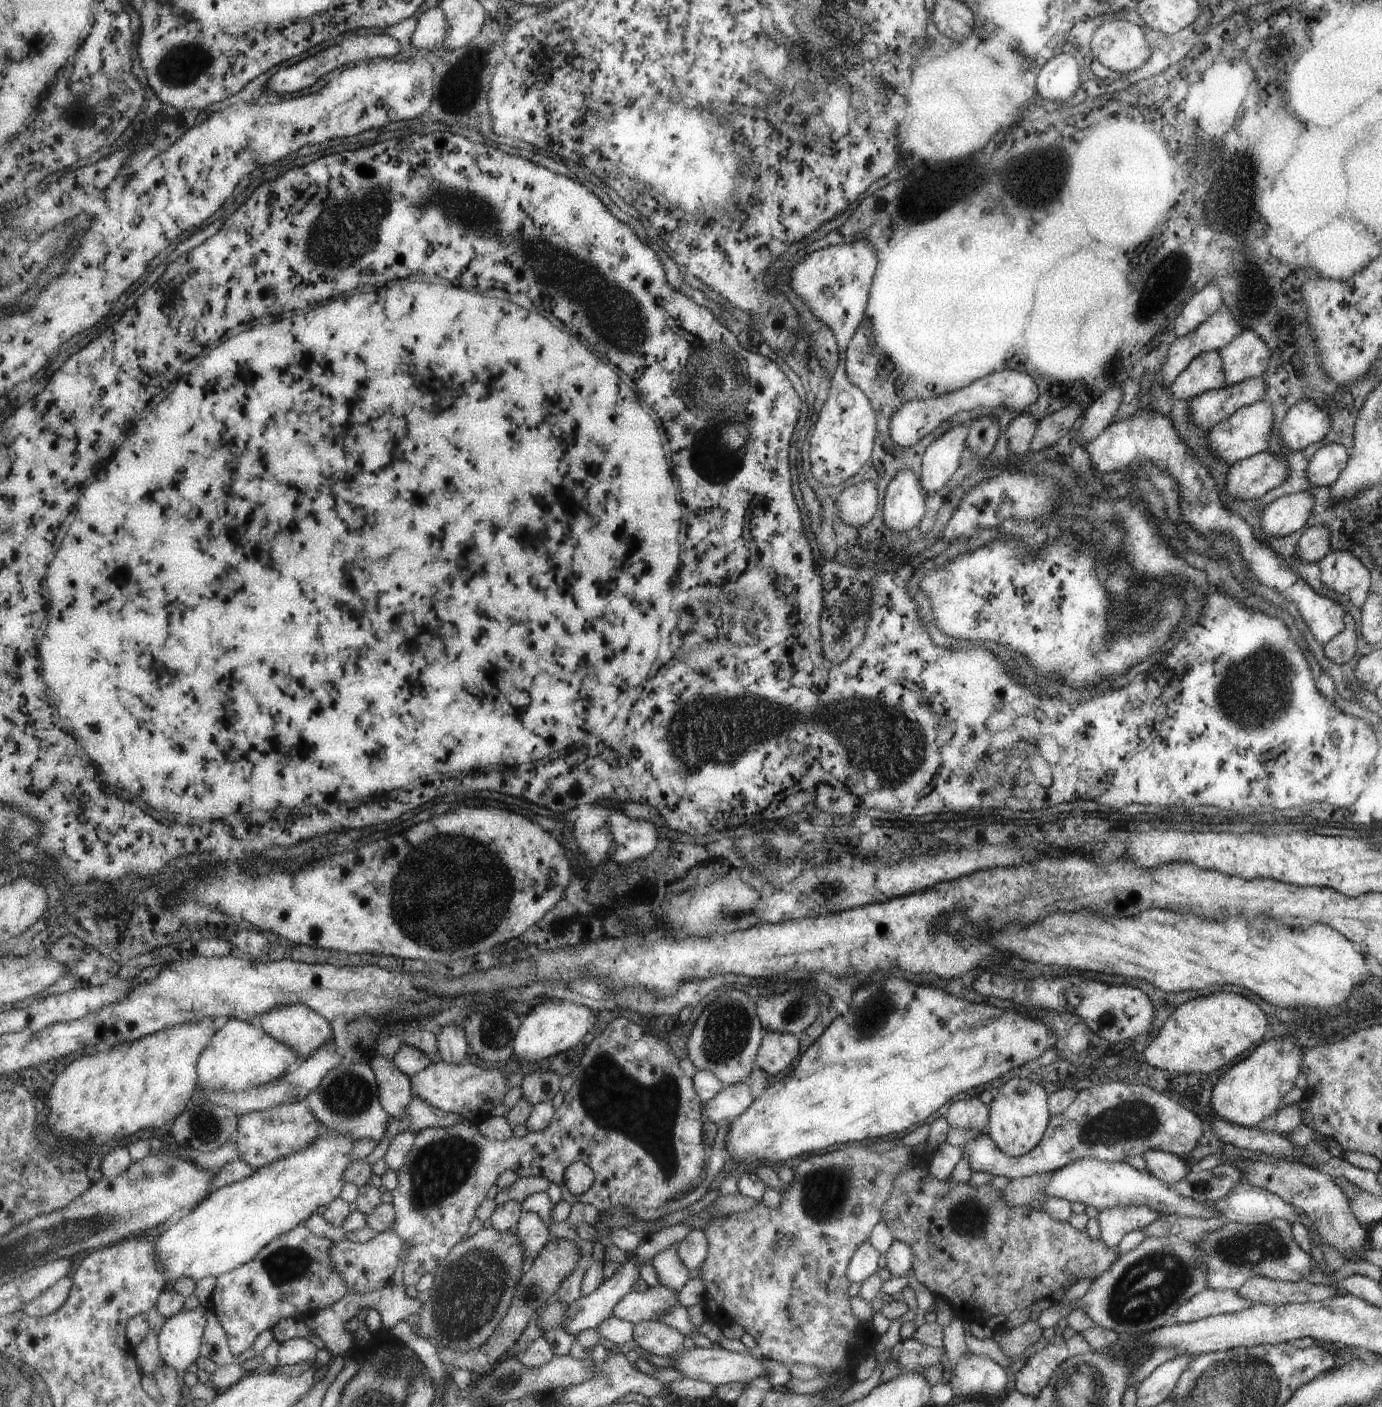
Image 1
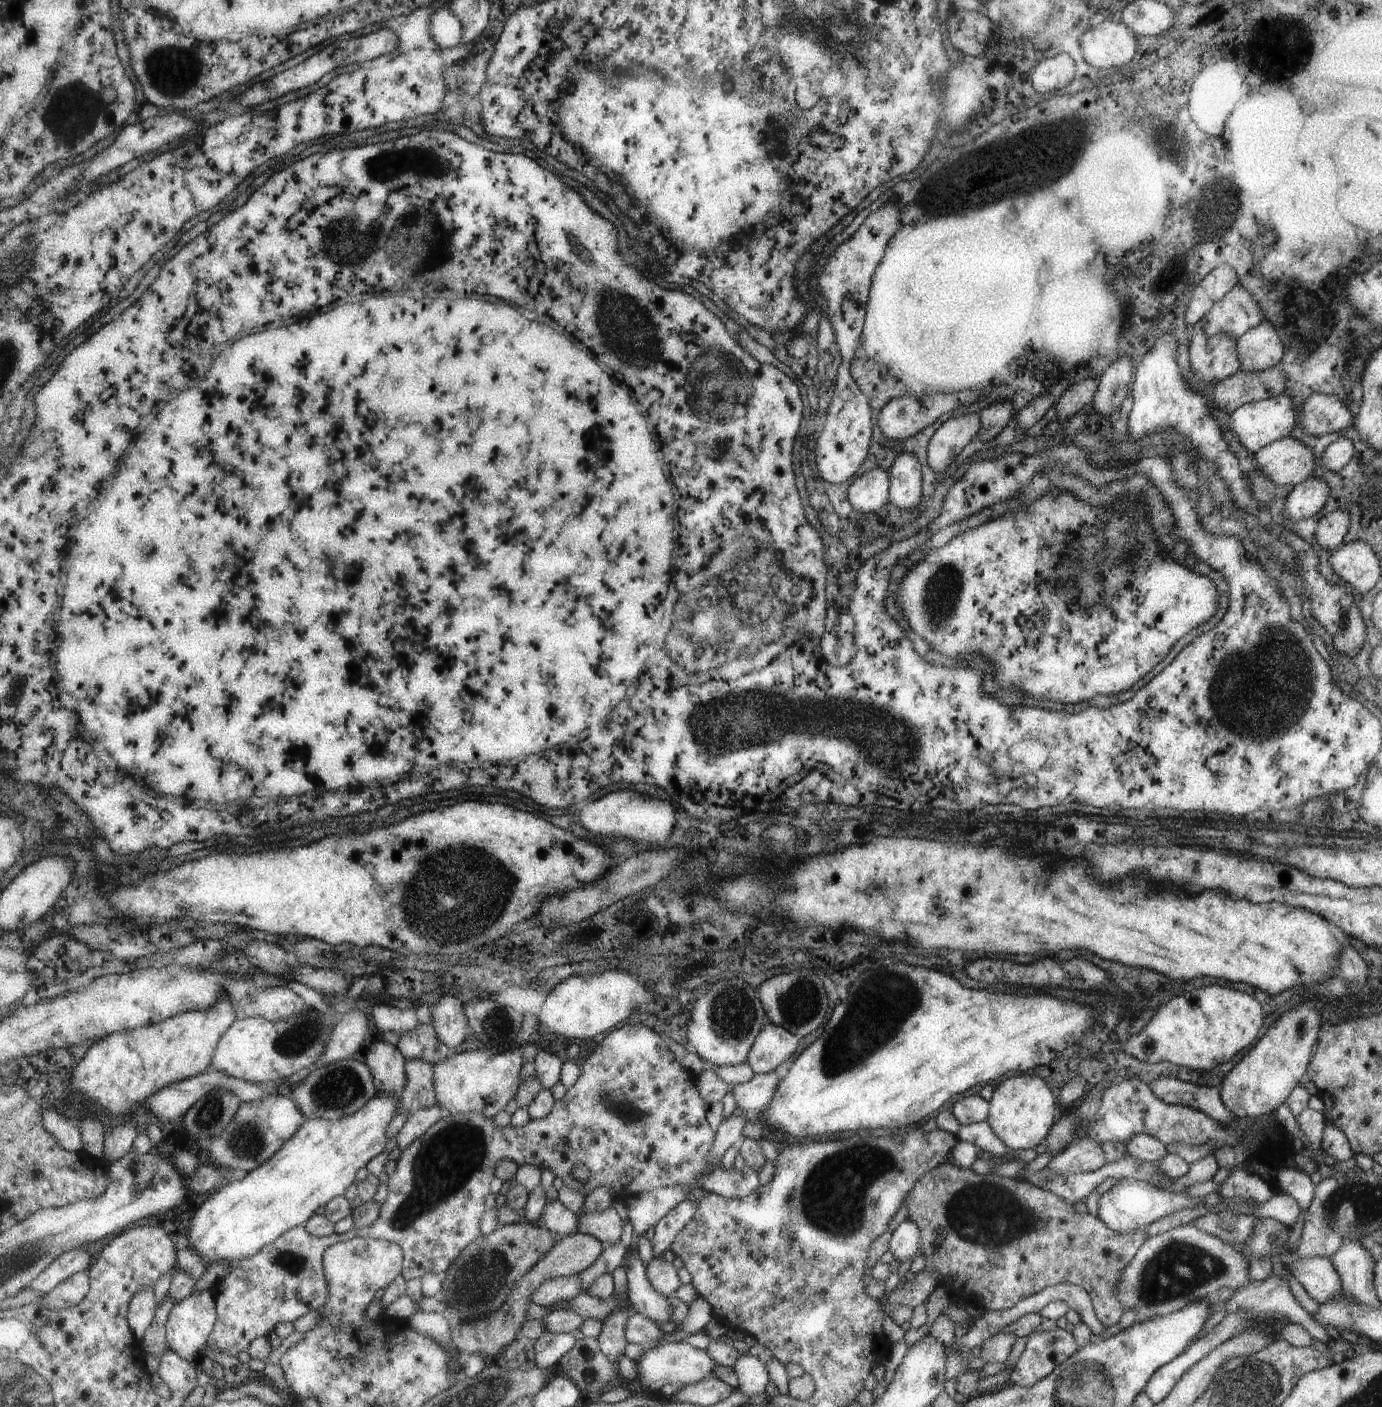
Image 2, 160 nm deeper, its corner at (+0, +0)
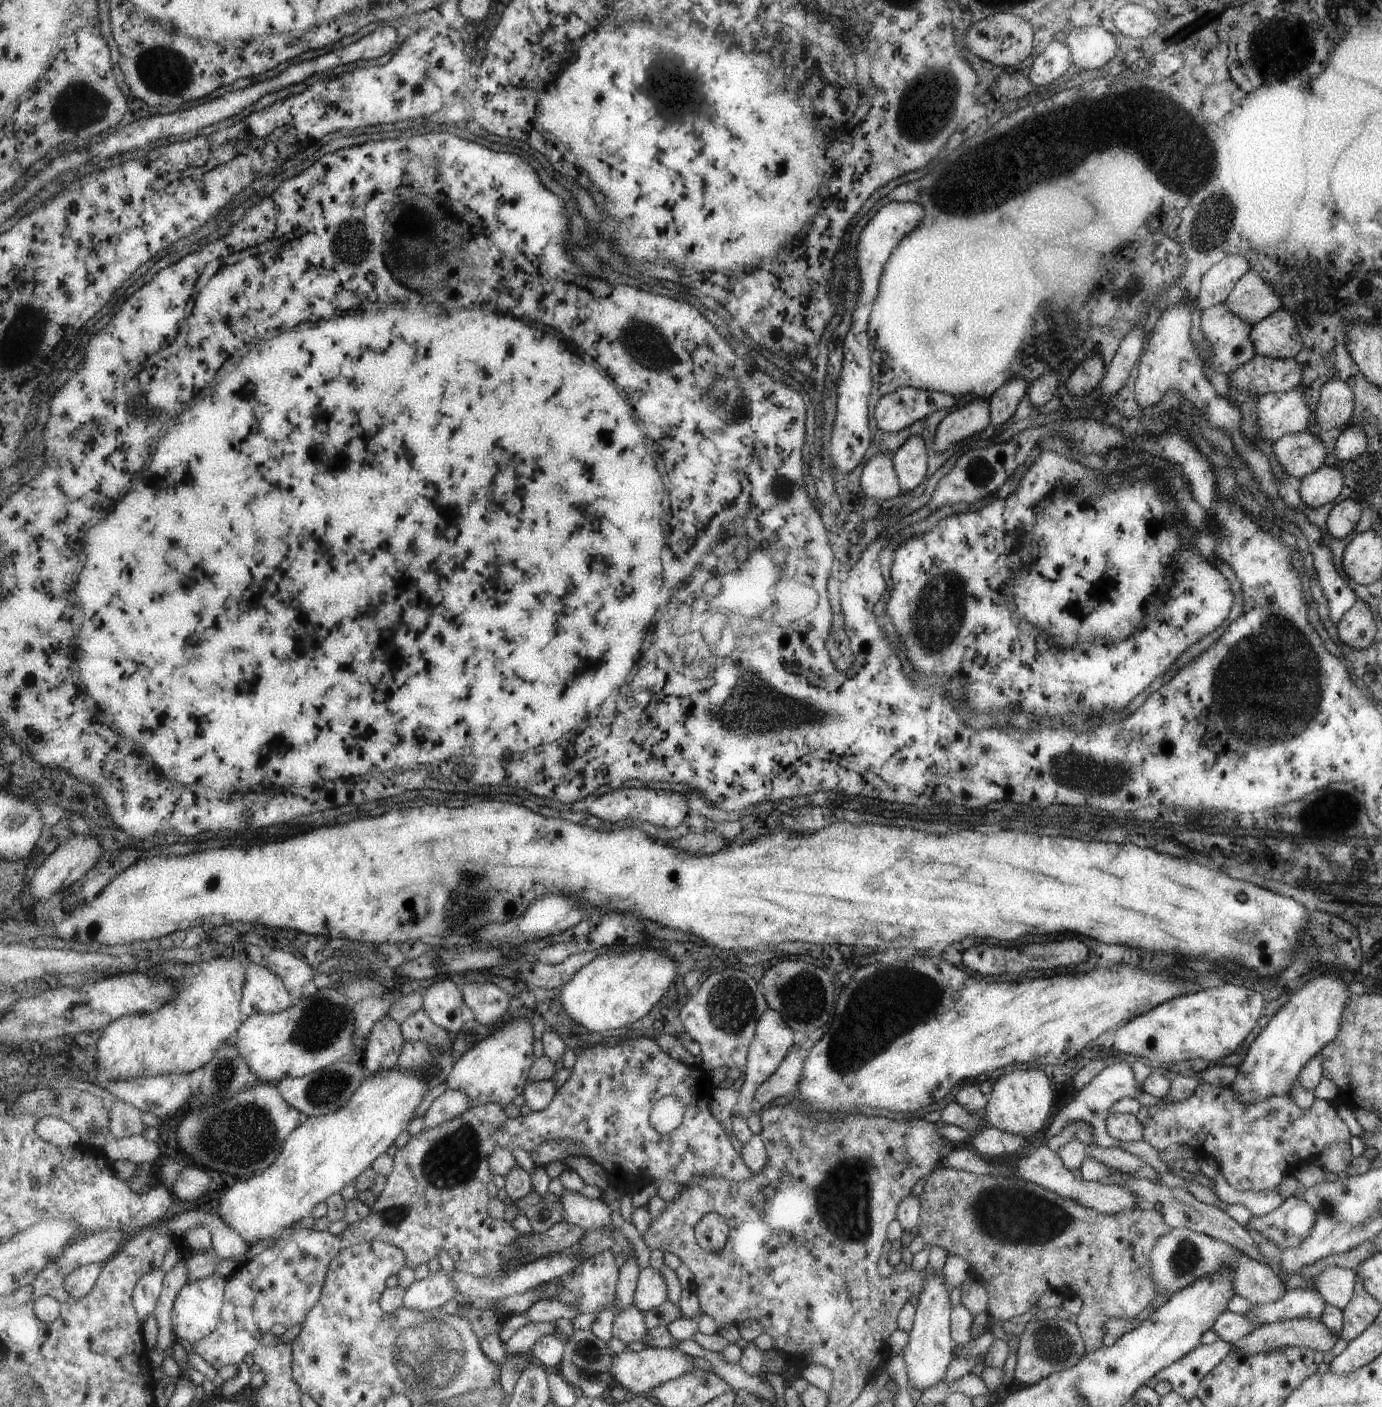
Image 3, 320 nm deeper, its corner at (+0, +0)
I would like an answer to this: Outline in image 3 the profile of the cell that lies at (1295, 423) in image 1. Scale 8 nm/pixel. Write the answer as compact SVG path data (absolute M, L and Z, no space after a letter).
M1331 377L1321 387L1321 396L1315 403L1313 428L1321 431L1342 429L1349 424L1354 412L1354 392L1345 381Z

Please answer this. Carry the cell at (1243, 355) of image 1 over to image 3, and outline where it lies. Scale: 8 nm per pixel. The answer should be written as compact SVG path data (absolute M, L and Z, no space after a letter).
M1279 308L1251 326L1254 351L1274 359L1293 359L1302 349L1302 338L1289 308Z

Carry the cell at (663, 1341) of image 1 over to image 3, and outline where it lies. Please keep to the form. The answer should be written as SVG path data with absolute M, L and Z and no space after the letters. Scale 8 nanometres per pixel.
M634 1305L623 1312L616 1312L613 1325L612 1337L624 1344L641 1343L649 1332L646 1313Z

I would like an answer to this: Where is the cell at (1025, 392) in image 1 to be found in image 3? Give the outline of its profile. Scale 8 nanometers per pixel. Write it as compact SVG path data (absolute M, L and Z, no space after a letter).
M901 387L883 396L872 414L876 428L895 433L938 409L948 409L954 404L951 396L938 391Z

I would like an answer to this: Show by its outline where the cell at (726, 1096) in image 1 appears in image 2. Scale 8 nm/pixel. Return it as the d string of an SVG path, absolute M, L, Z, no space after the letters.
M774 1070L753 1075L747 1082L733 1088L736 1106L745 1111L763 1111L769 1105L779 1081Z

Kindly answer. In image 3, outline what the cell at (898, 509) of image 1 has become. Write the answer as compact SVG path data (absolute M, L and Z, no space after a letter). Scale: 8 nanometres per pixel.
M918 435L909 436L897 448L892 458L892 468L898 477L901 493L917 487L926 475L926 449L924 439Z

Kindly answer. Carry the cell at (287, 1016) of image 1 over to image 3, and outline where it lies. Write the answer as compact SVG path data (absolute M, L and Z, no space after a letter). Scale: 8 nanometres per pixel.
M251 961L246 972L247 981L243 986L244 998L241 1004L244 1018L261 1013L283 1012L298 1003L299 1000L293 998L283 980L263 963Z

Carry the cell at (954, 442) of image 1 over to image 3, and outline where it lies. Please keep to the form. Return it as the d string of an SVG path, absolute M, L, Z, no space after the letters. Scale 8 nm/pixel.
M987 399L967 402L955 408L939 422L934 433L934 450L945 451L950 445L983 431L990 424Z

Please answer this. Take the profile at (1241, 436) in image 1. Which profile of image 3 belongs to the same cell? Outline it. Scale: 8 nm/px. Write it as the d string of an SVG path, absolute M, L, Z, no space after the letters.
M1299 387L1257 399L1257 424L1269 444L1285 434L1312 429L1312 415Z

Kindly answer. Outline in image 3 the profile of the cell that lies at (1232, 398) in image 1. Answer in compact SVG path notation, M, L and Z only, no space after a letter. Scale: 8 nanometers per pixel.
M1255 354L1229 374L1229 383L1236 389L1246 389L1259 397L1296 389L1301 378L1301 366L1294 358L1274 359Z

